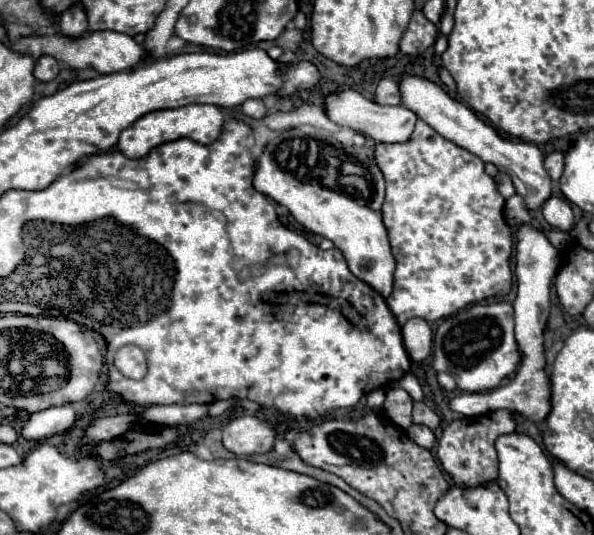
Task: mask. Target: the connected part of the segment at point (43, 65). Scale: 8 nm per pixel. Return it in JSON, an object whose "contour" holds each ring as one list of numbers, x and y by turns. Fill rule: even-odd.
{"contour":[[41,56,35,64,35,78,39,82,51,82,61,70,61,64,53,56]]}

